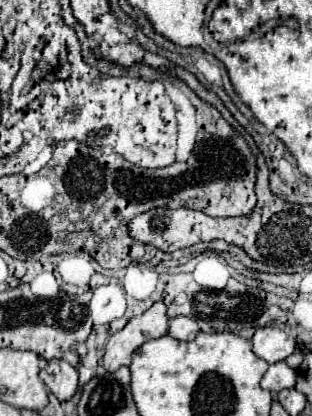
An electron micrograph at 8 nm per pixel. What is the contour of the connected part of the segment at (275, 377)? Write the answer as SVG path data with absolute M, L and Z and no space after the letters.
M276 362L266 370L260 384L262 384L264 390L270 390L272 394L278 394L280 390L292 388L296 384L296 370L292 370L286 362Z

